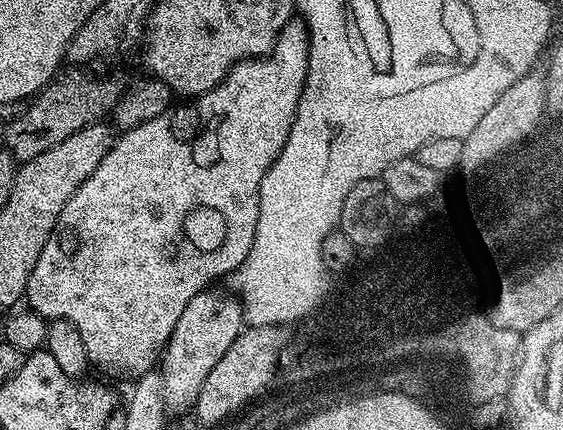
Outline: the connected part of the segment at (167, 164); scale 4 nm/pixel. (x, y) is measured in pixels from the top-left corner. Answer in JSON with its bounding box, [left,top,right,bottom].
[26,17,308,377]

